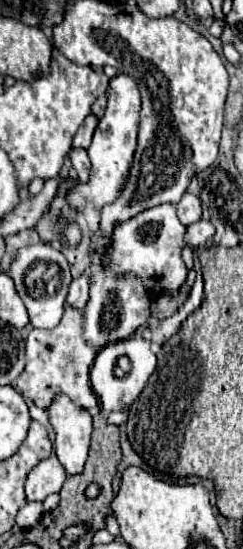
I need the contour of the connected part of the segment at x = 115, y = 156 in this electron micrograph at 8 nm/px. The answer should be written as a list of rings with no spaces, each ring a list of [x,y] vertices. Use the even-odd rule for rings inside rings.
[[[116,73],[110,79],[108,91],[108,107],[104,117],[100,119],[96,131],[94,131],[94,139],[92,145],[88,147],[88,155],[92,161],[92,171],[90,171],[90,181],[88,183],[78,183],[68,195],[66,201],[70,207],[74,209],[84,209],[86,203],[94,203],[98,209],[106,203],[112,203],[118,193],[122,191],[126,177],[128,177],[128,169],[134,157],[134,149],[136,149],[136,133],[138,133],[138,117],[140,117],[140,91],[138,91],[138,83],[134,83],[134,77],[126,75],[126,73]]]

